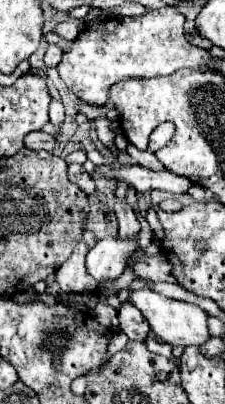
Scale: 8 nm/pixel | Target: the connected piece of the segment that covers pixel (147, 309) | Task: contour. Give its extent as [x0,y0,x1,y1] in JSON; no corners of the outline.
[129,278,209,346]

